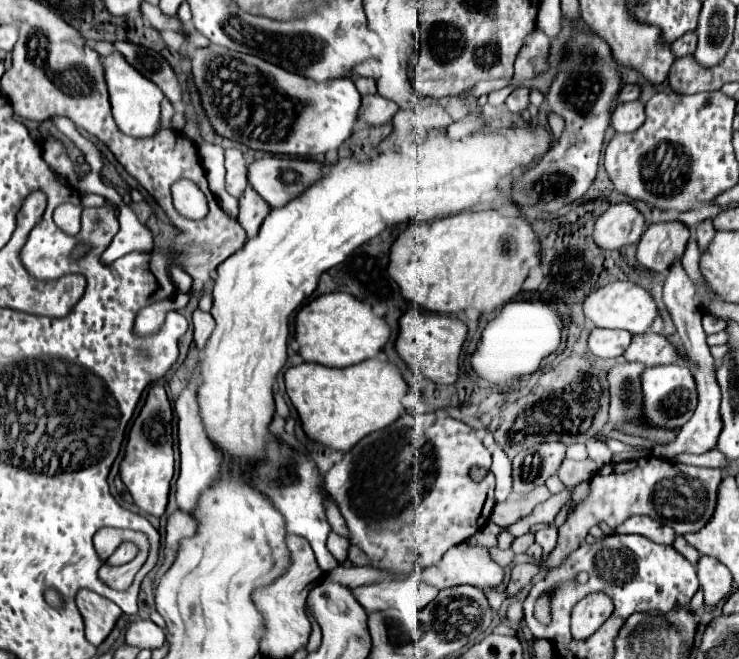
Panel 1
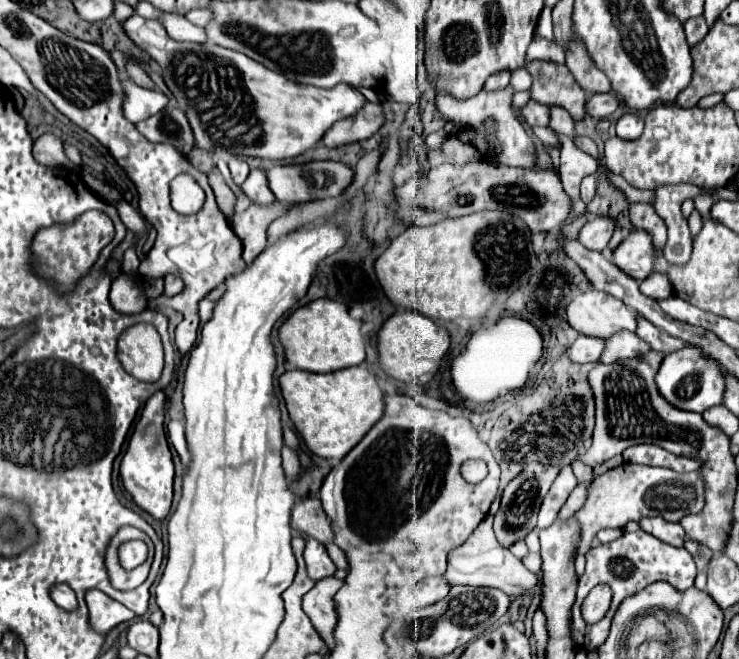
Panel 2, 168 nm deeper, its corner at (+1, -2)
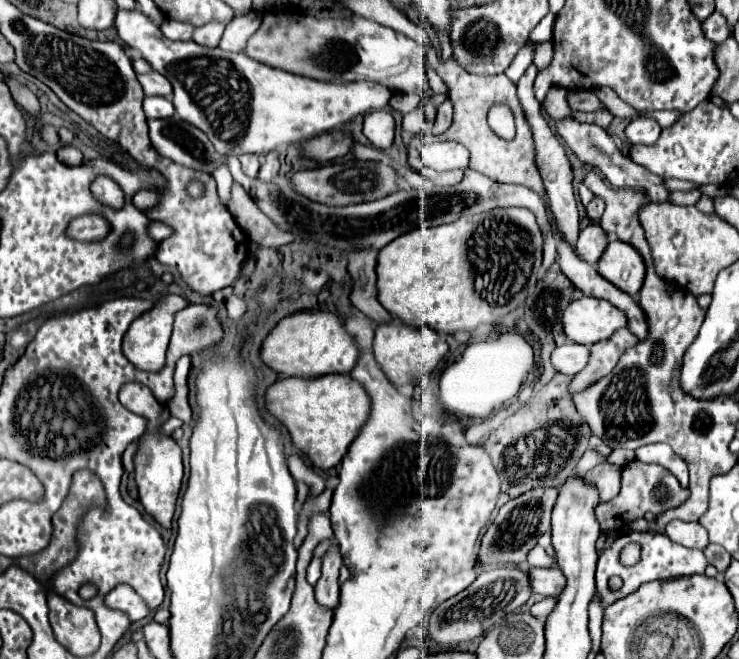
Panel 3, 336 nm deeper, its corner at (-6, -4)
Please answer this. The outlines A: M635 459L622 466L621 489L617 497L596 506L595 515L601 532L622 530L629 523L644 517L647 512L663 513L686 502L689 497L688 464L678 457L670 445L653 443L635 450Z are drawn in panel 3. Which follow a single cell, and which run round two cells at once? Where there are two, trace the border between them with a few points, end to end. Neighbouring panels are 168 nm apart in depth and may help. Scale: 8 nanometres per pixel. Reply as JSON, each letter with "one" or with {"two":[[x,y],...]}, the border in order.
{"A":{"two":[[635,459],[662,464],[675,476],[679,484],[687,489]]}}

